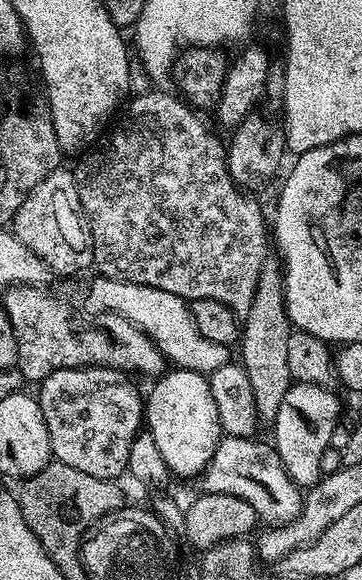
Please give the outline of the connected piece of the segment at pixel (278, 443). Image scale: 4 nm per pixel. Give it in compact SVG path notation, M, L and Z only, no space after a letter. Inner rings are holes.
M294 382L287 389L287 397L283 397L279 413L271 425L271 442L283 461L285 472L297 482L298 487L310 489L320 482L323 476L320 461L324 451L334 442L333 434L337 431L337 418L340 415L341 399L329 387Z

